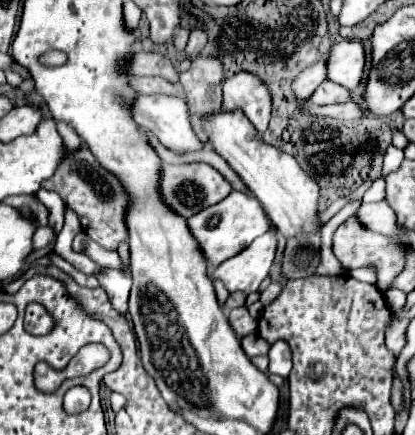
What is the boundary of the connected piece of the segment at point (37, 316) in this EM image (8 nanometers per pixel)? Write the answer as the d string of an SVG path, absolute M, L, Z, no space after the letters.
M32 303L26 307L24 327L32 335L46 335L50 329L54 329L54 317L50 317L42 305Z

